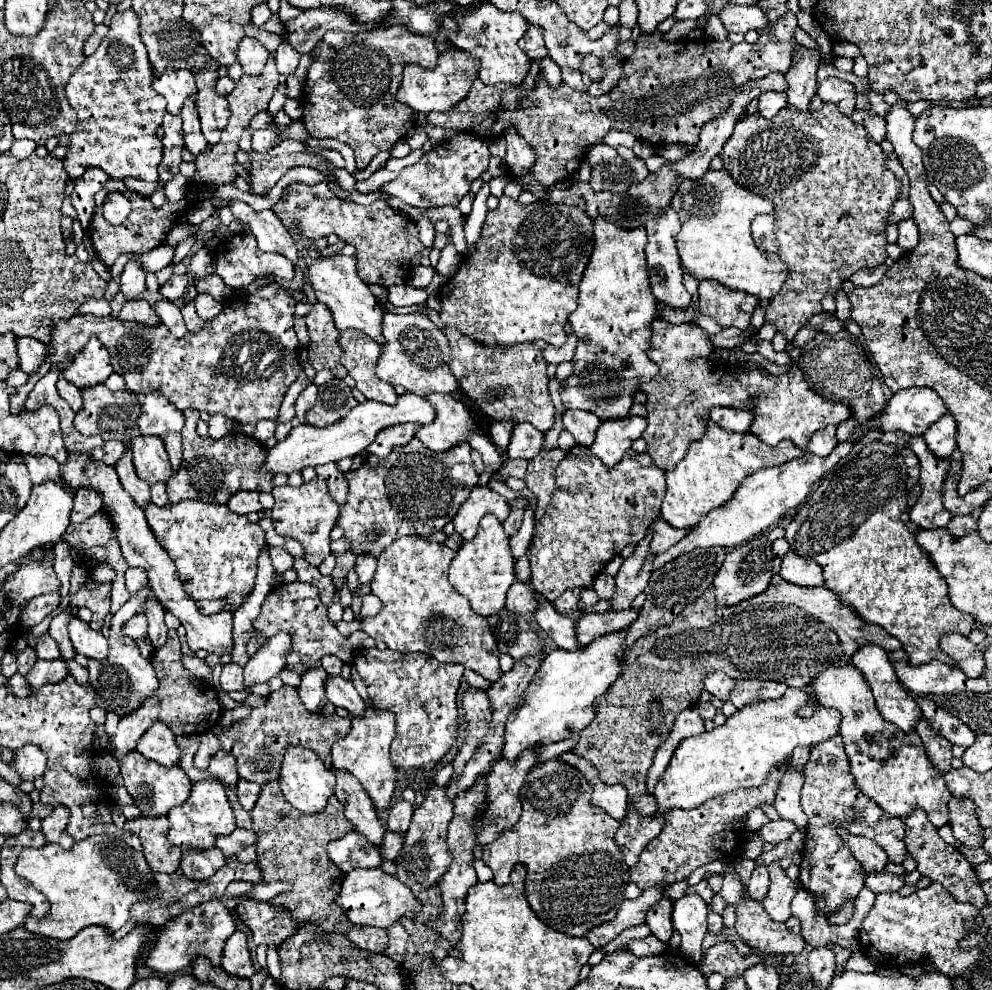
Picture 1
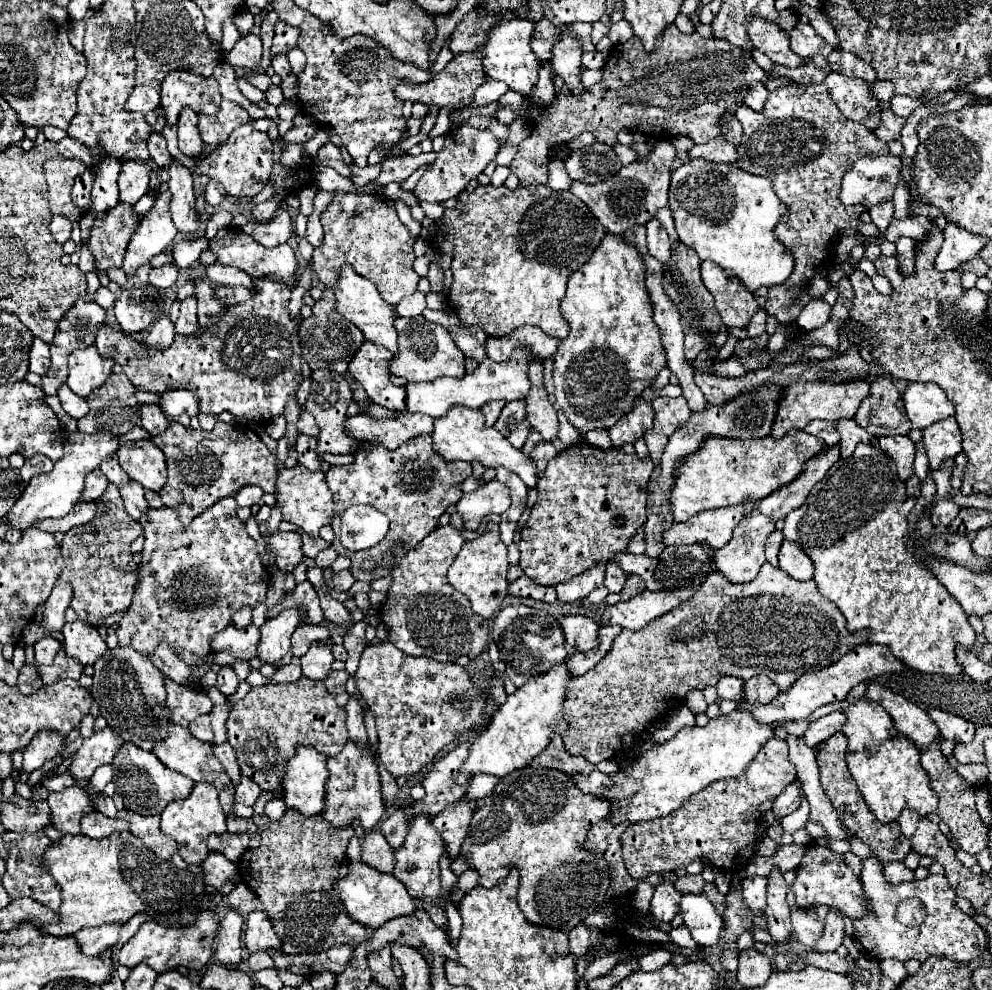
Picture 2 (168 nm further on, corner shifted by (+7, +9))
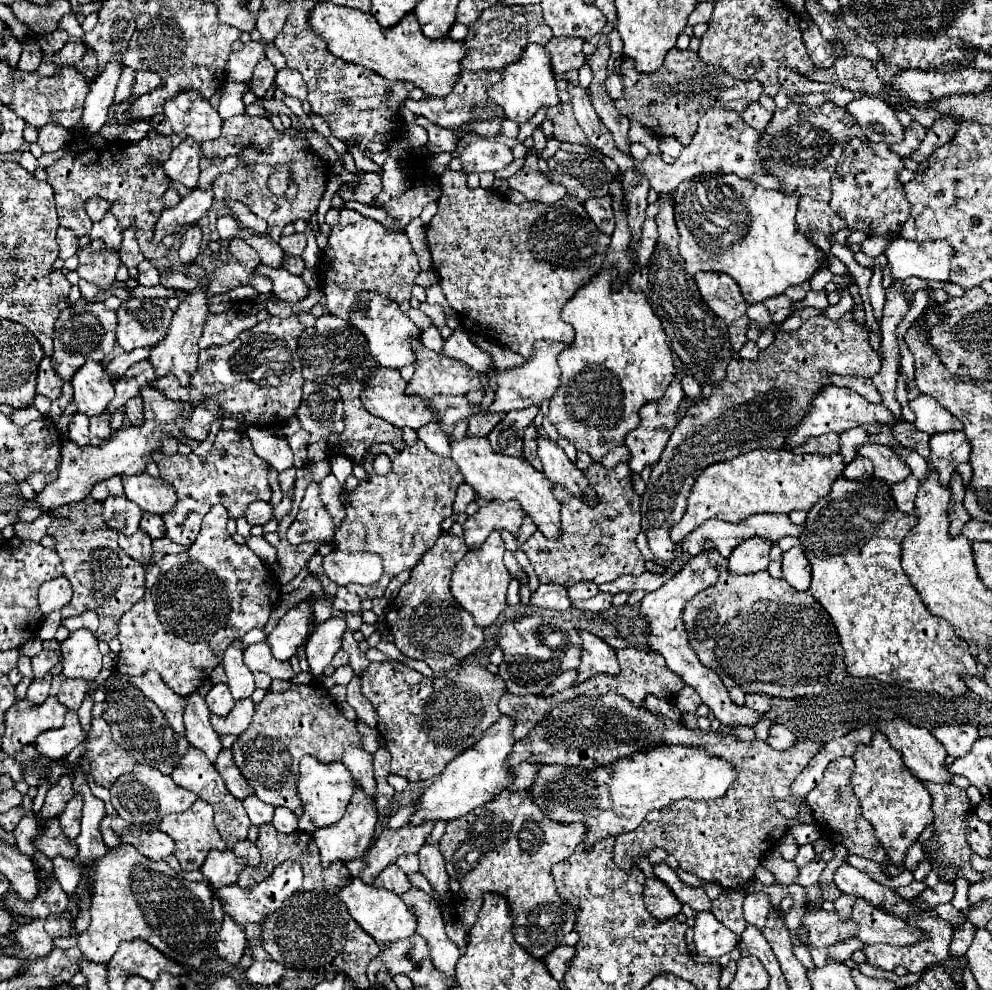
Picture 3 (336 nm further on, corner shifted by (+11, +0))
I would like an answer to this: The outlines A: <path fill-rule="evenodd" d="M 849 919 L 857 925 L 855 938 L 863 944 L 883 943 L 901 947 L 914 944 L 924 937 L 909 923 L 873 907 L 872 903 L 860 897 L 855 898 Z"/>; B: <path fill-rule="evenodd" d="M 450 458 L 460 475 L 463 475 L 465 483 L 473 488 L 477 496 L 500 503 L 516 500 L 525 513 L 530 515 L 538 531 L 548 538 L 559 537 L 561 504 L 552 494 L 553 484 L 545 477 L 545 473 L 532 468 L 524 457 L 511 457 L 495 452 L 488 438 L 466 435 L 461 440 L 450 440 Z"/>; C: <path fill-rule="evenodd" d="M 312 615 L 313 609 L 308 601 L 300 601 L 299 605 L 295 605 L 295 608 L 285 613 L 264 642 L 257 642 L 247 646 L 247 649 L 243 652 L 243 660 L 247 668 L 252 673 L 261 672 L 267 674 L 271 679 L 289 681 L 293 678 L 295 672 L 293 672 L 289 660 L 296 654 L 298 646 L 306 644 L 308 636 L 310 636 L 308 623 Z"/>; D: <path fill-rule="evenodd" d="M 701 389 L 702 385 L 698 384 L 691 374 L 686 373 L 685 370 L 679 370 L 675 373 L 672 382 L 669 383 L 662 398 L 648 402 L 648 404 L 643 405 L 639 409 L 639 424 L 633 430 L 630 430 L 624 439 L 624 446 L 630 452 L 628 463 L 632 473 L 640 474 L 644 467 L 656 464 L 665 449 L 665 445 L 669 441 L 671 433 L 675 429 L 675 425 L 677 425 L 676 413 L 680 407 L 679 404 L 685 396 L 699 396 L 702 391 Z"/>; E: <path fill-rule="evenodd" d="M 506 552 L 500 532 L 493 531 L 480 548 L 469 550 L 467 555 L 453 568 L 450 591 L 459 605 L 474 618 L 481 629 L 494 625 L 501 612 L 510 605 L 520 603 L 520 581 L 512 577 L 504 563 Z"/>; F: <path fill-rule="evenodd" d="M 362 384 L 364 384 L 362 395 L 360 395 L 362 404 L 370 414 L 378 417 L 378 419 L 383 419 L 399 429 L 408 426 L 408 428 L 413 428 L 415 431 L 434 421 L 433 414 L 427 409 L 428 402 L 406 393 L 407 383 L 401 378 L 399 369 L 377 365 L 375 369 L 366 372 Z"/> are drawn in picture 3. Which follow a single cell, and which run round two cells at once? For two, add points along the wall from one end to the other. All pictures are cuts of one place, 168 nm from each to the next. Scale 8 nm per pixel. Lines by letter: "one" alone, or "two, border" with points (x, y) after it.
A: one
B: one
C: two, border (265, 641), (270, 653), (274, 657), (288, 661)
D: two, border (686, 373), (679, 380), (679, 385), (685, 395)
E: two, border (512, 577), (506, 589), (505, 598), (507, 605)
F: one

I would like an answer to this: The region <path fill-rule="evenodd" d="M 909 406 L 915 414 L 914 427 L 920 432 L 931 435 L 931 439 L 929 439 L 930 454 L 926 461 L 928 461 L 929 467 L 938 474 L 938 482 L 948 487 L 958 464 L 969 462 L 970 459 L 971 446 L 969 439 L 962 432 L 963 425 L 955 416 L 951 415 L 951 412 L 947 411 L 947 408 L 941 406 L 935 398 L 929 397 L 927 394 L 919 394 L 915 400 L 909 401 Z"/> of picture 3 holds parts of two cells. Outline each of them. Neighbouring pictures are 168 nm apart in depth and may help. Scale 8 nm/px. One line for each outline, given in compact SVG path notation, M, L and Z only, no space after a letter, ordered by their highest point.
M919 394L915 400L909 401L909 406L915 414L914 427L920 432L932 435L963 429L961 422L947 408L927 394Z
M962 431L932 434L929 439L930 454L926 461L938 474L938 482L948 487L958 464L969 462L971 446Z

